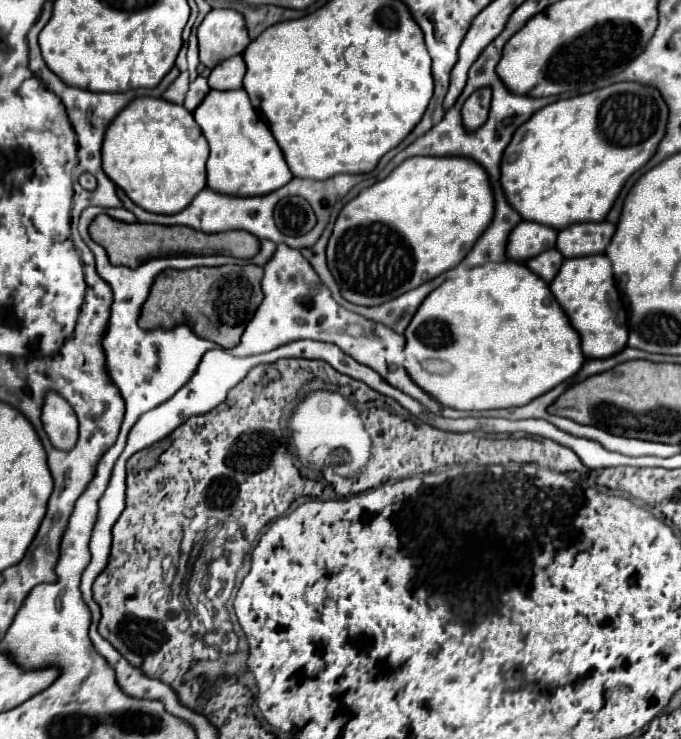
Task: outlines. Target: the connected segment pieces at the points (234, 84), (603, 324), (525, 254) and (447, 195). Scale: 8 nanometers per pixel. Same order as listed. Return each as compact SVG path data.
M240 55L230 57L212 69L212 73L208 77L208 85L210 85L210 89L218 89L218 91L240 89L242 79L244 79L244 71L246 71L244 59Z
M588 255L576 259L564 259L562 269L550 281L550 291L558 305L570 319L570 325L580 335L580 349L586 359L602 359L620 353L628 341L626 309L614 287L612 265L604 255Z
M520 221L506 243L506 257L508 261L528 261L530 257L536 257L538 253L552 249L556 243L556 231L538 225L532 221Z
M412 157L342 207L326 247L328 269L346 301L376 307L456 267L490 225L492 217L494 197L490 181L476 161L462 157Z

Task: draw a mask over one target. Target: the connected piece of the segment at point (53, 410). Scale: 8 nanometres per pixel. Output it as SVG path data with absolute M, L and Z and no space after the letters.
M46 393L42 423L56 449L72 449L78 439L78 421L70 403L60 393Z

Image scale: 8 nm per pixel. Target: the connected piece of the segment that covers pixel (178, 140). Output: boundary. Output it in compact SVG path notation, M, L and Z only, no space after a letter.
M136 97L106 129L102 169L142 209L174 215L206 187L208 143L192 113L156 97Z

